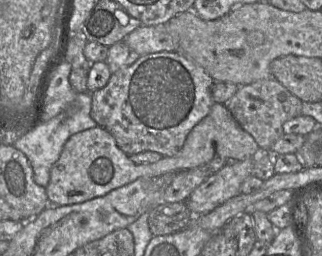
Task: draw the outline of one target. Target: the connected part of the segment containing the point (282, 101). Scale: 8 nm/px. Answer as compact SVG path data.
M274 78L239 87L224 105L262 151L270 151L271 146L284 134L283 124L286 121L302 114L302 101Z

